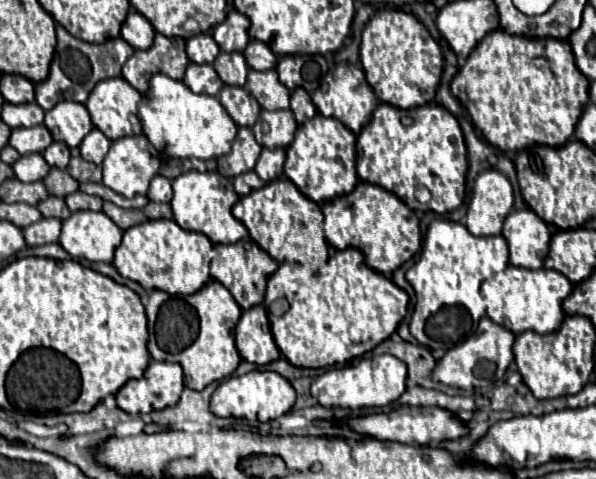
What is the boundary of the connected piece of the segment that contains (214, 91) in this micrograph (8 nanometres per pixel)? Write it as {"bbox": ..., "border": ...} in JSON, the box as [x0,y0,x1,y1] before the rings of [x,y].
{"bbox":[182,63,224,95],"border":[[[196,63],[188,65],[186,75],[184,75],[182,81],[194,93],[208,93],[208,95],[218,95],[218,91],[224,85],[212,65],[196,65]]]}

